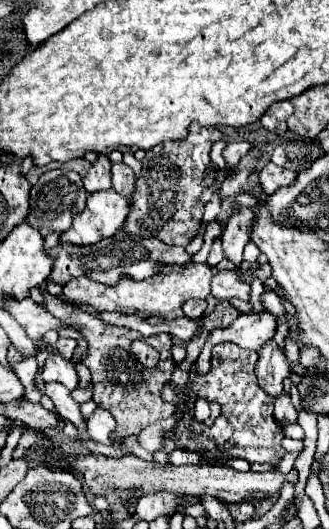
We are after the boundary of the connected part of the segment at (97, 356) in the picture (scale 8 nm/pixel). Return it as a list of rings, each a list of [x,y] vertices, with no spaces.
[[[41,289],[41,293],[43,293],[45,309],[51,311],[57,319],[67,323],[69,327],[73,327],[75,331],[79,331],[85,337],[85,341],[89,341],[89,349],[87,349],[87,355],[83,357],[83,365],[91,371],[91,377],[93,377],[93,387],[95,387],[93,401],[97,403],[97,407],[103,407],[105,411],[109,411],[117,421],[115,435],[139,435],[141,429],[149,427],[159,419],[171,417],[175,413],[173,403],[167,403],[161,399],[161,387],[171,381],[171,373],[177,367],[171,357],[171,347],[161,349],[161,361],[157,367],[153,369],[141,367],[141,363],[137,363],[137,359],[133,359],[133,353],[129,351],[131,341],[143,339],[141,333],[125,327],[107,325],[99,317],[87,311],[75,309],[73,305],[65,303],[61,297],[47,293],[45,289]]]

